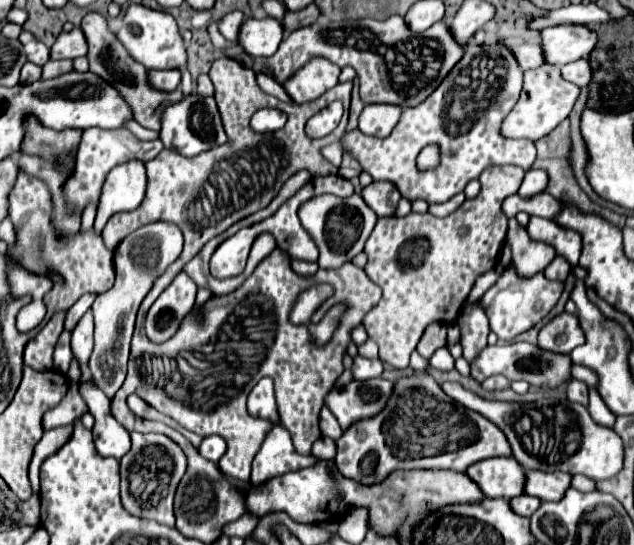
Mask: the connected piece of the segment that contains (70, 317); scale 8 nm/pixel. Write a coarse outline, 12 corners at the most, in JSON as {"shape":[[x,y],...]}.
{"shape":[[84,294],[66,314],[70,330],[92,306],[96,294]]}

